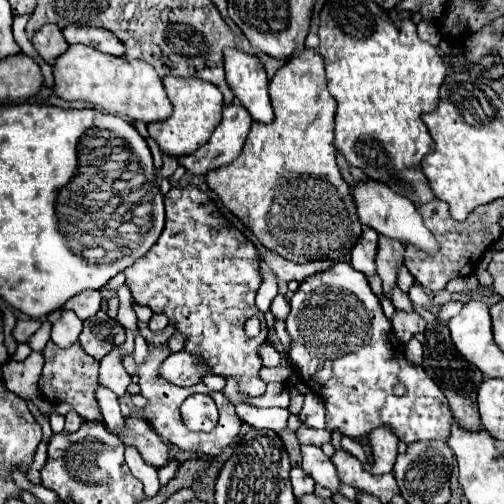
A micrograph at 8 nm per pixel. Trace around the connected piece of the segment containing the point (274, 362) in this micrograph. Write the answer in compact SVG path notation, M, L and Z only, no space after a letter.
M262 344L262 348L258 352L262 356L262 364L264 366L278 366L280 360L282 360L282 356L270 344Z

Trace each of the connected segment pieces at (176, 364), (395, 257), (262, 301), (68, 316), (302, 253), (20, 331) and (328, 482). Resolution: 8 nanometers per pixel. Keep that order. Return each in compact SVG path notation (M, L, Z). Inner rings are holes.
M176 352L170 354L160 368L172 368L172 384L176 386L190 386L198 382L198 376L202 376L196 368L196 362L202 362L202 358L194 358L188 352Z
M380 236L376 268L378 268L378 276L382 278L382 284L384 284L384 296L390 300L392 300L392 290L394 290L396 280L398 280L398 268L406 264L404 252L406 250L402 244L398 244L396 240L386 240L384 236Z
M260 268L260 272L262 272L263 281L258 294L256 294L256 306L258 306L260 312L266 314L270 304L272 304L272 300L274 300L274 296L278 294L278 284L276 276L272 272L268 272L268 270L264 272L264 268Z
M56 310L48 316L48 320L52 322L52 340L56 342L56 346L68 348L74 342L78 342L78 336L82 332L82 320L72 310Z
M304 48L300 54L292 56L274 74L270 82L270 100L276 118L270 124L254 122L240 156L234 162L208 172L208 186L222 198L224 206L256 234L262 246L284 256L286 260L306 264L320 258L336 260L350 254L350 250L362 236L362 224L356 214L352 190L344 182L336 164L336 100L326 88L322 56L312 48Z
M18 320L16 328L14 328L14 338L16 342L26 342L38 328L40 328L40 320Z
M302 446L302 470L314 478L314 482L318 486L324 486L328 488L332 494L338 494L340 492L340 478L336 474L336 468L332 464L332 460L320 450L320 448L314 448L314 446Z

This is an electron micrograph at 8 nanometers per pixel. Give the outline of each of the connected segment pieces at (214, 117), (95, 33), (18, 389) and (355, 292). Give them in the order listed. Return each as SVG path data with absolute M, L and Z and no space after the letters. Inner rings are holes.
M164 76L164 88L174 104L174 114L158 124L148 124L148 134L154 138L160 146L160 150L172 158L178 156L188 156L196 152L208 138L210 132L220 124L222 118L222 100L220 100L220 90L204 80L198 78L176 78L176 76Z
M68 26L68 28L62 30L62 34L64 34L68 44L86 44L86 46L92 46L92 48L96 48L100 52L106 52L106 54L124 56L122 44L118 44L116 36L108 30L88 28L88 26L82 26L82 28Z
M32 352L24 362L8 360L8 364L2 366L2 378L10 392L18 394L20 398L30 398L42 410L42 414L48 416L52 404L42 396L42 392L38 392L38 376L42 372L42 366L42 352Z
M338 262L334 268L306 278L292 296L290 306L292 310L286 318L286 330L292 336L288 358L290 364L300 372L302 382L324 400L330 432L340 430L350 438L368 442L368 432L382 424L390 424L394 434L398 434L398 438L406 444L430 440L448 442L452 412L446 404L446 396L442 396L442 390L434 384L434 380L430 380L430 376L426 376L422 366L408 364L404 356L404 344L398 338L392 340L392 326L386 320L380 300L370 290L362 272L354 270L350 264ZM396 384L406 386L402 396L394 394Z

